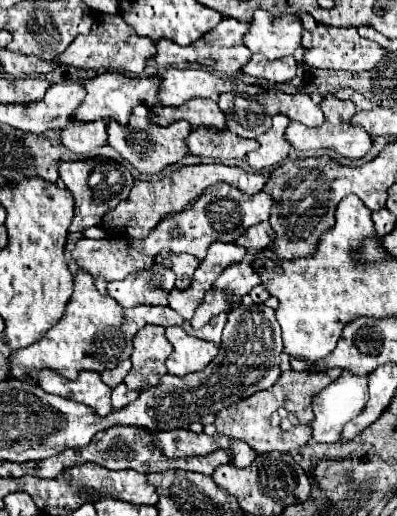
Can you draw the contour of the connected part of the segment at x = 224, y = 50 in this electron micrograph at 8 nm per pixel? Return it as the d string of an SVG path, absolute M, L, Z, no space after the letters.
M226 18L222 20L216 28L212 28L210 32L206 32L202 38L198 38L192 46L180 46L180 44L174 44L166 38L158 40L156 42L156 64L158 66L172 66L172 64L186 64L186 62L196 62L196 64L202 64L204 68L212 70L212 72L220 72L220 74L226 74L226 76L232 76L236 74L248 60L250 60L250 50L246 50L246 46L242 44L242 36L246 34L248 30L248 22L240 22L236 18Z

